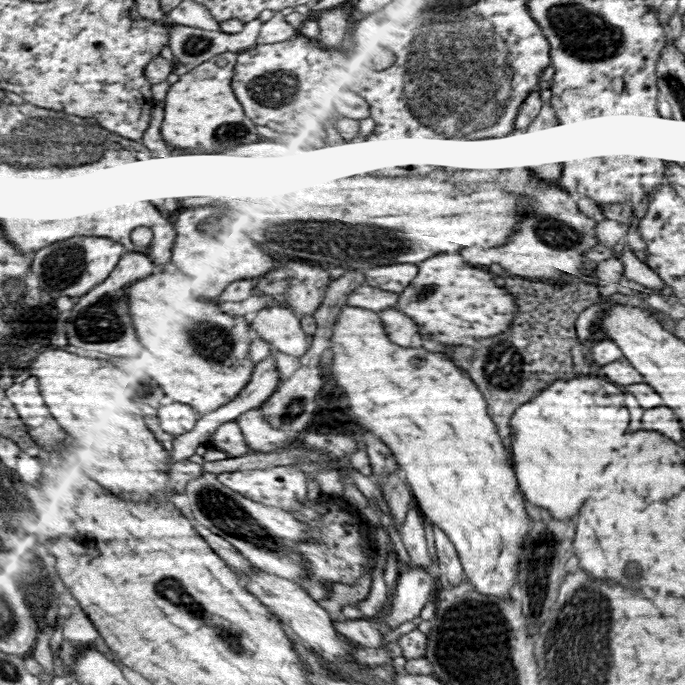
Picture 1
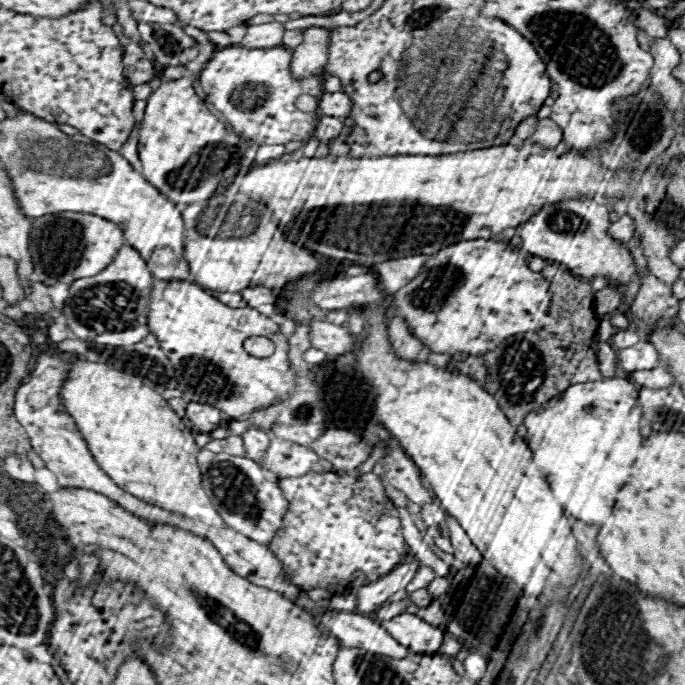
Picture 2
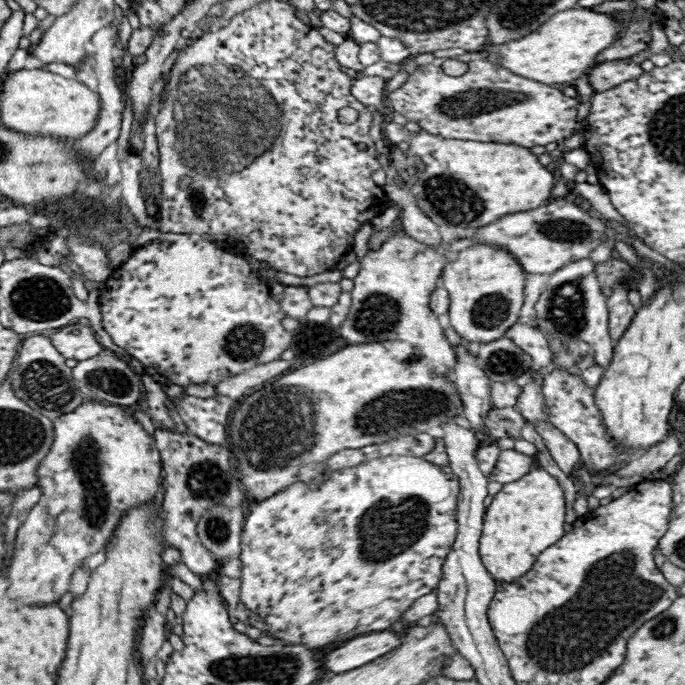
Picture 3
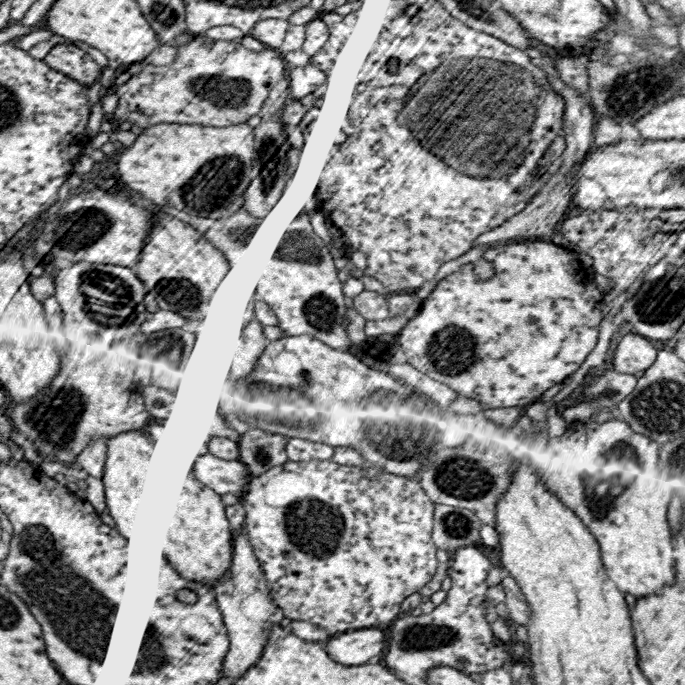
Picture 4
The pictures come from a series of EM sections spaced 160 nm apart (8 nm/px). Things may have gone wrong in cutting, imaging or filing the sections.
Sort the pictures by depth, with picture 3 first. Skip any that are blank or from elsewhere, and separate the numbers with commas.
3, 4, 2, 1

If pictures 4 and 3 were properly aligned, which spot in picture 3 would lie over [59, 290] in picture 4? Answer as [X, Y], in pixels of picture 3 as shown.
[610, 299]

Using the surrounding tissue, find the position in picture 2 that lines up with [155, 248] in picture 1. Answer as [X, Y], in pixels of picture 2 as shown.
[152, 237]

